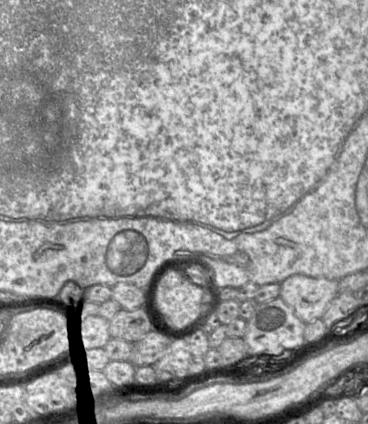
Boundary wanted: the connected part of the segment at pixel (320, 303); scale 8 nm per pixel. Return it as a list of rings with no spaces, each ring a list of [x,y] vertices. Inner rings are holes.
[[[292,275],[280,284],[280,298],[308,324],[321,319],[339,294],[339,280]]]

